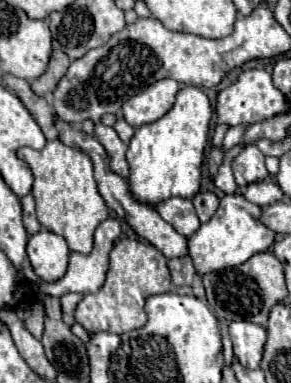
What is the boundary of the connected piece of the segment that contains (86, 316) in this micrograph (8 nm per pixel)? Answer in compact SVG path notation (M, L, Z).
M123 238L113 246L109 254L109 270L105 284L97 292L85 294L81 298L81 302L77 304L75 320L91 334L101 330L115 334L137 330L147 322L145 300L153 294L169 292L169 288L171 276L167 268L167 258L147 242Z

